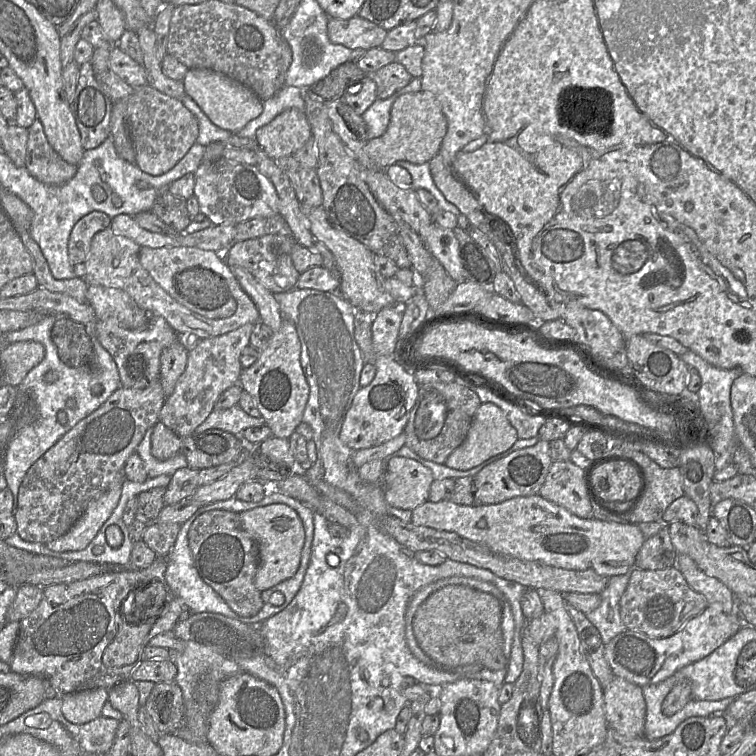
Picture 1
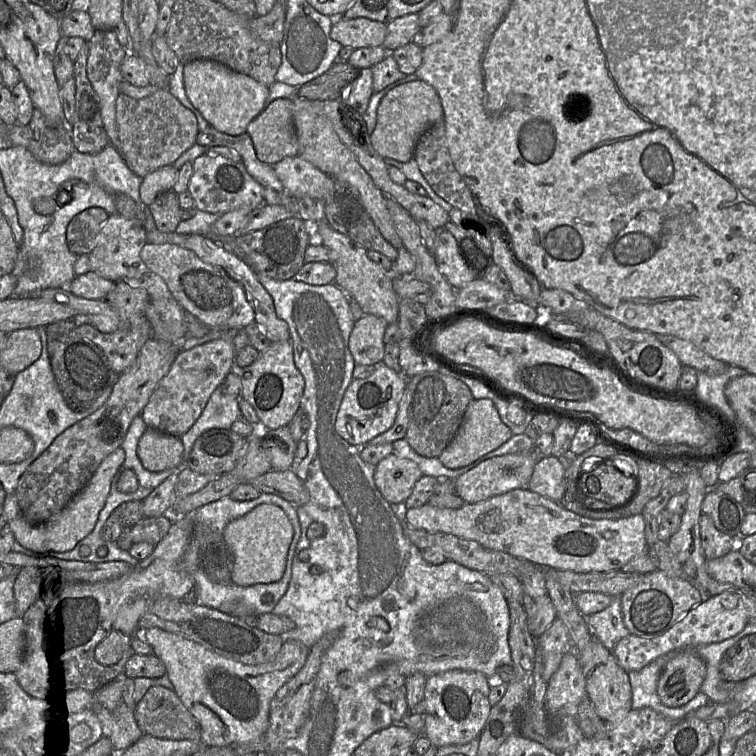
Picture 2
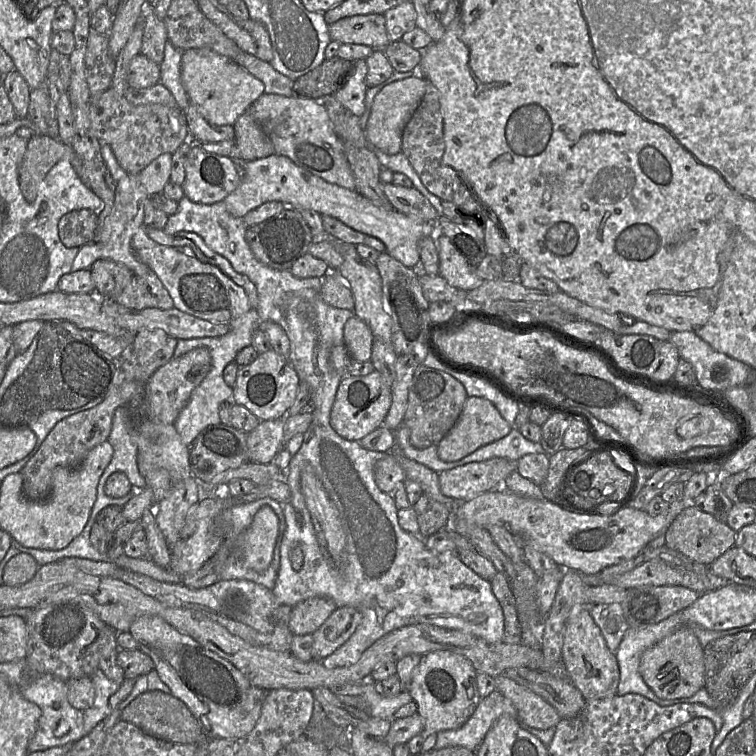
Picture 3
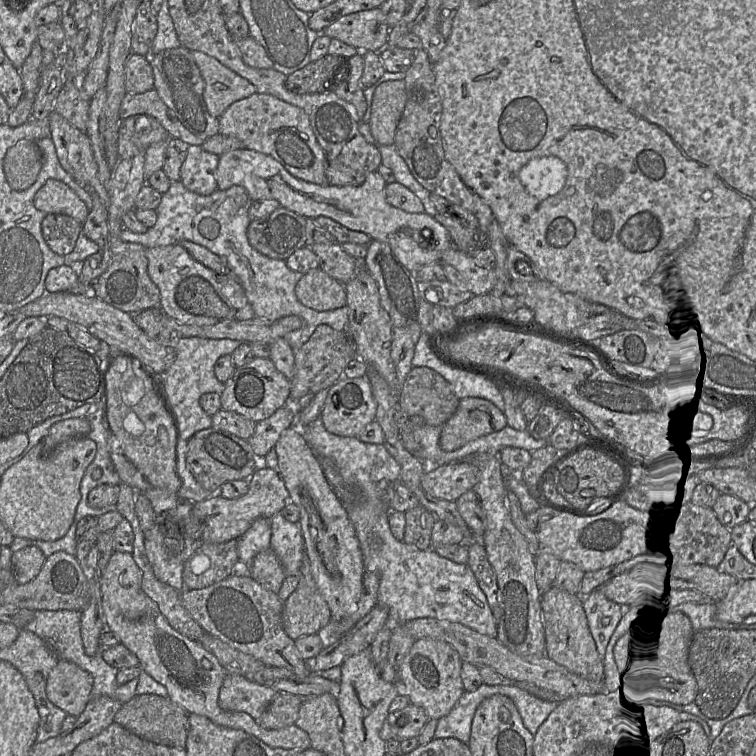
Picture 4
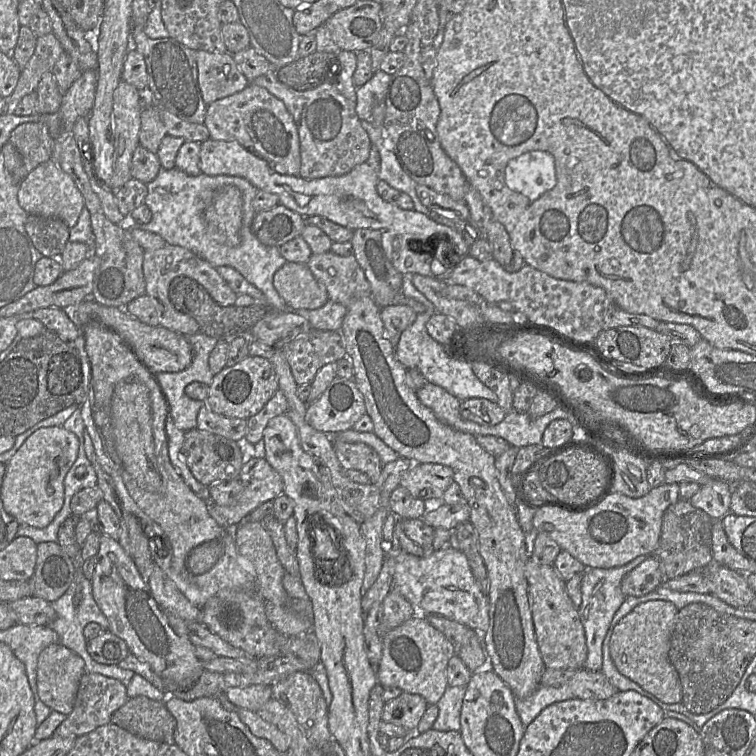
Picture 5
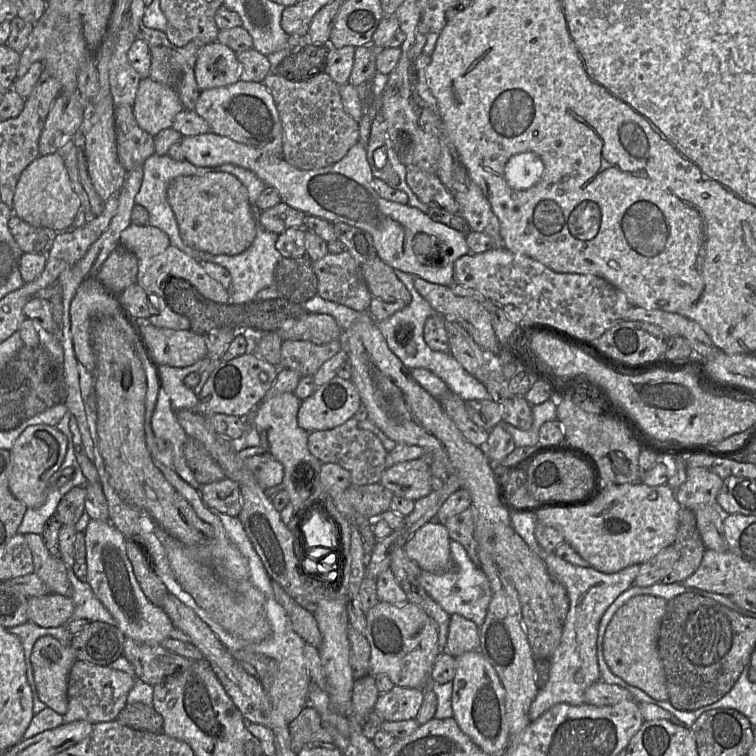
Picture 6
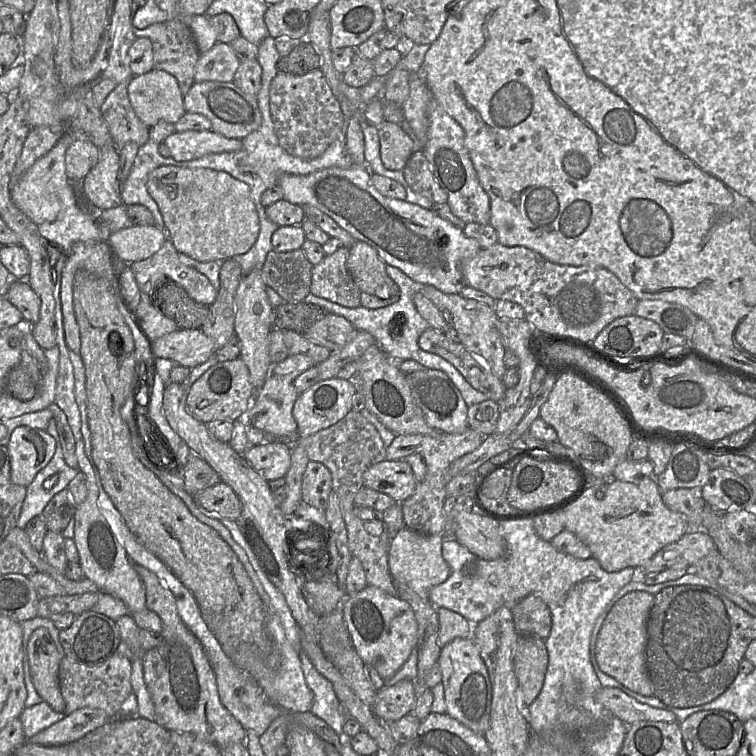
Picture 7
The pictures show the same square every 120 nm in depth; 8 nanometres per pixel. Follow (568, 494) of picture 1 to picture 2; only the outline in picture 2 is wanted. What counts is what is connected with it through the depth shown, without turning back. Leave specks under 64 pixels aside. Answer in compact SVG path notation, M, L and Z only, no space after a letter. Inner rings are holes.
M552 455L540 457L534 466L533 473L527 485L529 490L547 497L554 502L561 503L561 499L566 491L564 459L565 455L560 458Z

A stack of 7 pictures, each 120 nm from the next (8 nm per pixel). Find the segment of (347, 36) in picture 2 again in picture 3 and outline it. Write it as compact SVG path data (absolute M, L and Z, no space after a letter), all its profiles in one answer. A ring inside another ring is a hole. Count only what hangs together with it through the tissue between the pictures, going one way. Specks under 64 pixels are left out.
M381 14L346 17L329 25L332 41L341 44L356 44L385 50L390 44L385 17Z

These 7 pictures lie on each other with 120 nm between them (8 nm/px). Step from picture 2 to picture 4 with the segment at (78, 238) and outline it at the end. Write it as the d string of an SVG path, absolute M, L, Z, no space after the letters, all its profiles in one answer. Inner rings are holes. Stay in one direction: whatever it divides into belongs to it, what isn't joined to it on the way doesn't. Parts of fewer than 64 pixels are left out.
M47 214L41 223L42 236L56 254L66 256L75 248L83 224L64 214Z

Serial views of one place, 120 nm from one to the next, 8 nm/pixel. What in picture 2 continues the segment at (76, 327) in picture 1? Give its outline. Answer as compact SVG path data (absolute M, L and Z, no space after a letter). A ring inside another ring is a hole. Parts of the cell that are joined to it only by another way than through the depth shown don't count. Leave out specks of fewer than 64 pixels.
M61 320L48 324L45 331L51 369L70 409L80 411L88 408L107 387L114 386L119 374L113 370L97 345L77 333L74 320Z

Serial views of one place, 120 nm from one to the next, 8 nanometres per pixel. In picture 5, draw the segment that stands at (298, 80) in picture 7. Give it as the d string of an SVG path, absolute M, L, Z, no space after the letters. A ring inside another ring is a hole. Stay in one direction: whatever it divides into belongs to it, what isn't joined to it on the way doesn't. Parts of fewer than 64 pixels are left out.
M276 71L257 77L250 84L265 88L281 100L292 115L300 141L301 177L342 176L368 160L372 143L361 125L355 104L339 93L333 82L325 82L312 90L297 91L281 83Z

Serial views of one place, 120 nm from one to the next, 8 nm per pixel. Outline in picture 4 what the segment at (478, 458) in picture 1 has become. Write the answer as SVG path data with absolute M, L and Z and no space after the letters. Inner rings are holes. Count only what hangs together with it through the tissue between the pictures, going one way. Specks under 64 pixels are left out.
M476 397L460 399L453 415L442 425L440 446L450 452L481 436L507 426L506 417L489 400Z

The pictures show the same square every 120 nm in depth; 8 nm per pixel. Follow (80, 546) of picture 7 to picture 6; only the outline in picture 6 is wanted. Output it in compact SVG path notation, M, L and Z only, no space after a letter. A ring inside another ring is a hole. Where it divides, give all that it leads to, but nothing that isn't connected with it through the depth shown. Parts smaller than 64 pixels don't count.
M91 519L84 530L87 582L96 597L116 620L116 626L129 638L160 645L170 638L174 625L161 607L154 605L144 594L126 552L125 537L110 521Z

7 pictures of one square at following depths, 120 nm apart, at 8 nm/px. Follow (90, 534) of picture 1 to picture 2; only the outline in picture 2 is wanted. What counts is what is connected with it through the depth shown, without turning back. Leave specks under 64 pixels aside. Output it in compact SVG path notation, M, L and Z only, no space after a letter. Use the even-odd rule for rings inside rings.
M120 447L108 455L99 465L86 486L59 513L38 525L28 523L21 514L16 494L6 494L2 504L6 525L13 532L15 540L24 548L52 554L72 551L83 538L95 528L99 514L105 506L111 491L114 476L125 461L125 451Z

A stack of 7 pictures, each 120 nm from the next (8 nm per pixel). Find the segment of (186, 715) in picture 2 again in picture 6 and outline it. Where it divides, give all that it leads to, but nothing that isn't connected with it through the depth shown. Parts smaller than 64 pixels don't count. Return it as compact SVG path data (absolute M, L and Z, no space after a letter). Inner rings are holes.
M141 702L126 704L115 720L136 730L163 733L163 717L152 705Z

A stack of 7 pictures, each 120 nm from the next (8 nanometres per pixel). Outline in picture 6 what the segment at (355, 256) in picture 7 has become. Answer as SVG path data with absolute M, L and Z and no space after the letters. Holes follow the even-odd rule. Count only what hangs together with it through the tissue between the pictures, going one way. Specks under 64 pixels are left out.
M378 256L361 265L364 280L373 297L383 302L411 302L411 294L398 279L394 269L388 266Z

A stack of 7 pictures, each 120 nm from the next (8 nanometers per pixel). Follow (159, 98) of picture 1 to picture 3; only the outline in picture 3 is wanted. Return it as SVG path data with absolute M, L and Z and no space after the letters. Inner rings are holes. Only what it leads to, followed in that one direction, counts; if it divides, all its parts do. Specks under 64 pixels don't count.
M111 88L91 103L89 118L94 135L111 146L120 166L132 175L139 175L160 155L175 153L190 138L185 114L178 106L133 105Z

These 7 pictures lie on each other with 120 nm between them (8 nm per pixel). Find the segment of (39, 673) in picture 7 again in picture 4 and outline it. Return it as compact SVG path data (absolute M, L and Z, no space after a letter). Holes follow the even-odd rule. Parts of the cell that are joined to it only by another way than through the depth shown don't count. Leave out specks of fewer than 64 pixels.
M60 658L46 681L46 695L58 708L79 716L92 697L93 676L76 663Z

